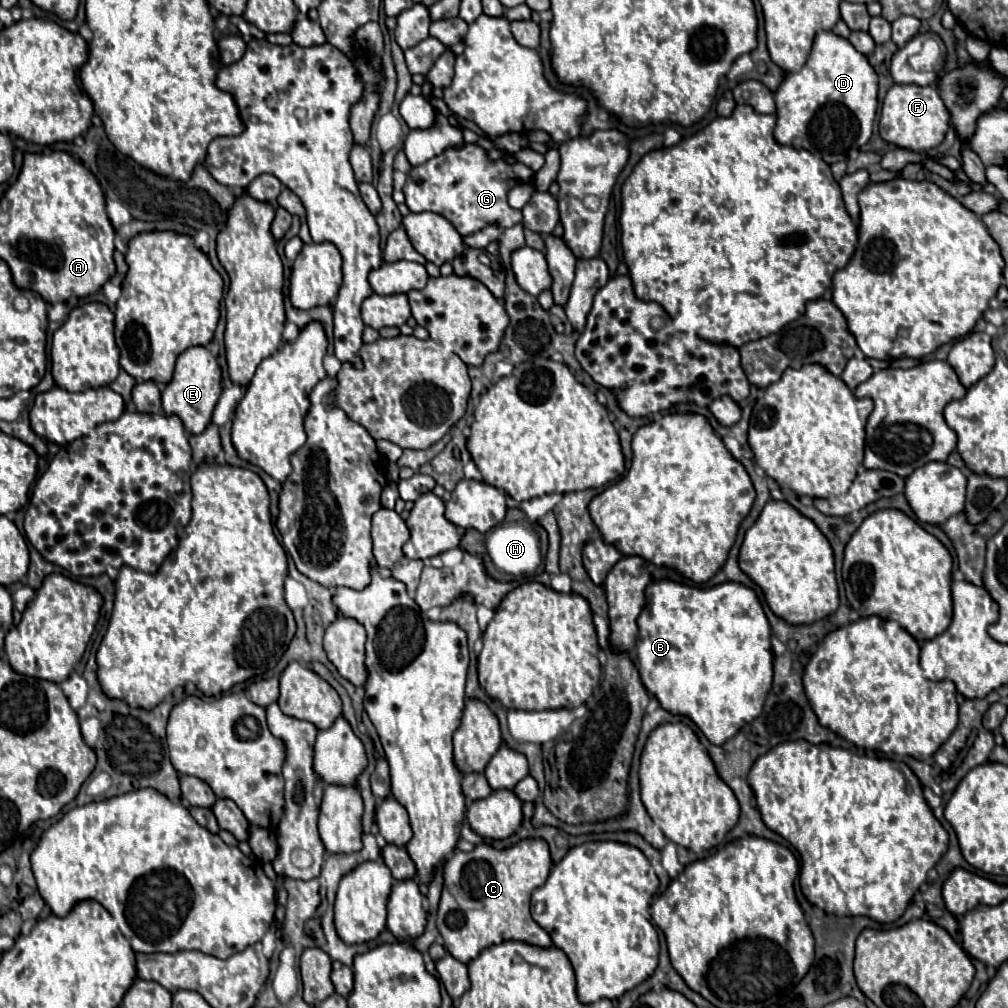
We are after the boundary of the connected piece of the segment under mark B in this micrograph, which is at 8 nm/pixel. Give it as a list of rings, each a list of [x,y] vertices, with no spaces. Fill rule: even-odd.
[[[661,579],[647,585],[645,597],[645,609],[637,619],[639,639],[635,645],[637,669],[643,685],[659,699],[661,707],[667,711],[691,717],[711,743],[725,743],[743,725],[761,713],[765,697],[771,691],[771,627],[757,593],[751,587],[731,581],[715,587],[695,587],[671,579]]]

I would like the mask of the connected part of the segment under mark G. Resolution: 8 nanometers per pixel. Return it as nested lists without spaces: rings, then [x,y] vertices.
[[[465,145],[463,149],[447,149],[427,163],[413,167],[407,175],[403,193],[411,213],[439,213],[447,217],[463,237],[467,237],[491,223],[497,223],[503,229],[521,223],[521,211],[507,205],[507,191],[531,177],[533,171],[523,163],[507,165],[501,159],[493,163],[481,147]]]

